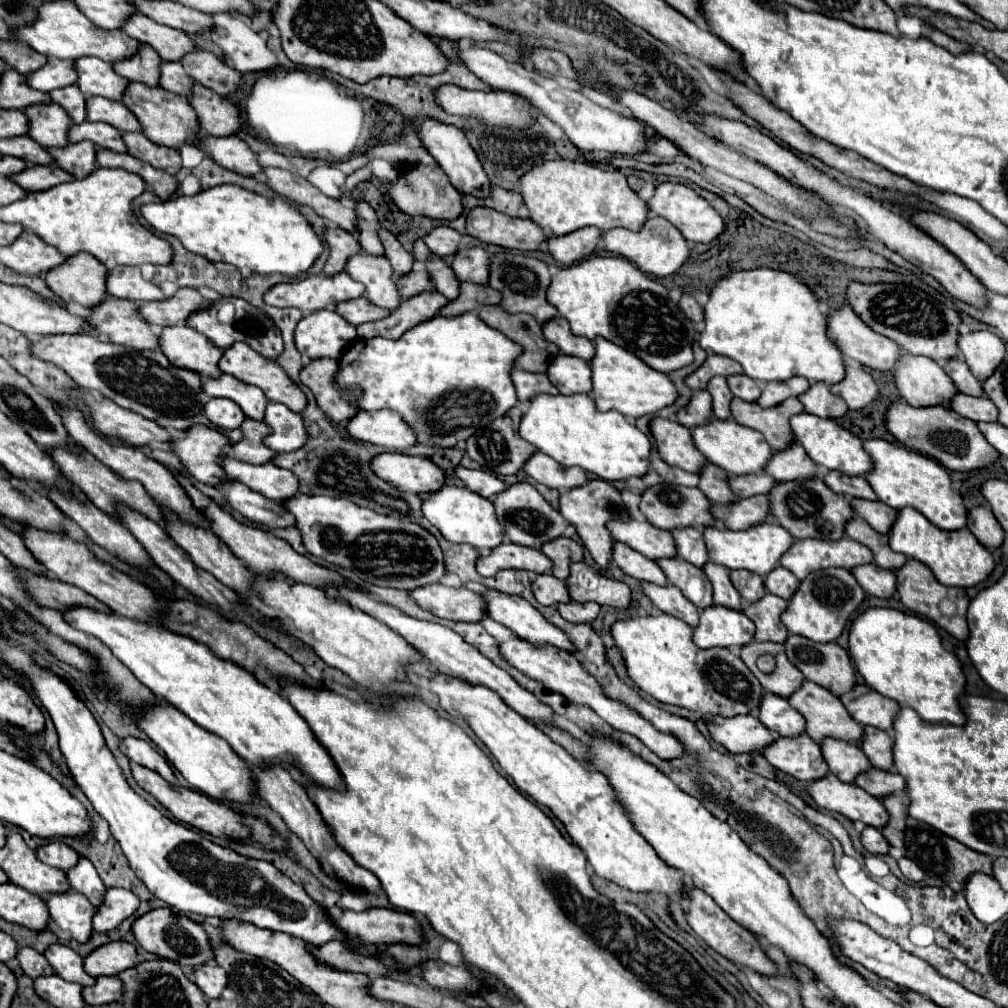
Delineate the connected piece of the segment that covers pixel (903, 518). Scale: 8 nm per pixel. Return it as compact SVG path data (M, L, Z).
M903 508L897 512L897 518L889 530L889 546L895 552L905 554L907 558L927 564L933 570L935 578L945 586L975 586L983 582L995 566L991 552L985 546L981 546L981 542L977 542L977 538L967 528L955 532L941 530L933 526L915 508Z

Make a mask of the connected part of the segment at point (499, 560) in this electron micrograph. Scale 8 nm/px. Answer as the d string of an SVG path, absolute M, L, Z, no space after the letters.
M503 542L493 548L489 556L481 556L477 560L477 568L481 576L493 576L497 570L515 568L515 570L531 570L535 574L543 574L551 570L551 560L545 558L541 550L533 550L529 546L517 546L513 542Z

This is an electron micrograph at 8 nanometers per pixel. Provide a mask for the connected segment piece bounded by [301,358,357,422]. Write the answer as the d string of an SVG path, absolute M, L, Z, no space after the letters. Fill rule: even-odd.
M315 358L301 370L301 382L315 394L317 406L325 412L327 418L333 422L349 420L357 414L357 408L353 408L349 398L339 390L335 384L335 372L337 372L337 360L333 358Z

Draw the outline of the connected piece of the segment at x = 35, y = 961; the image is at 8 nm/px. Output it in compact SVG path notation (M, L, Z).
M19 948L19 952L17 952L17 960L19 960L23 972L25 972L27 976L31 976L31 978L53 974L53 968L51 968L49 962L45 960L45 956L39 954L37 950Z

